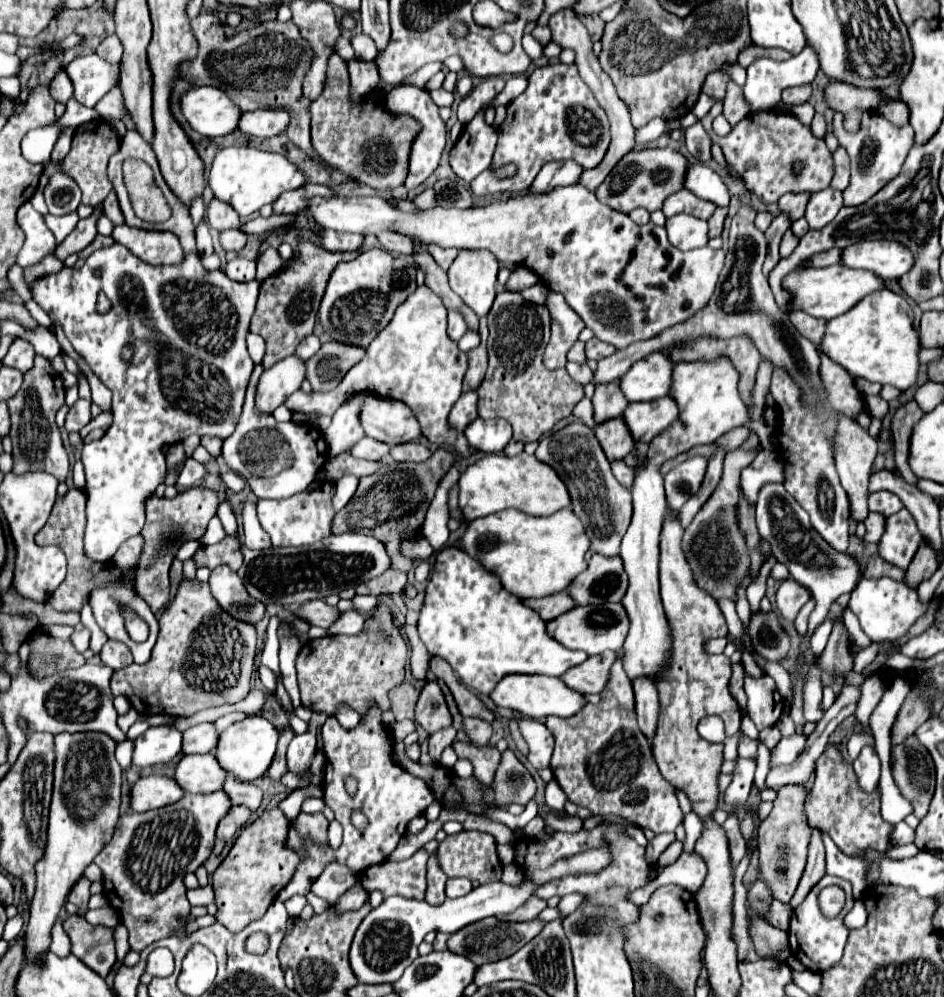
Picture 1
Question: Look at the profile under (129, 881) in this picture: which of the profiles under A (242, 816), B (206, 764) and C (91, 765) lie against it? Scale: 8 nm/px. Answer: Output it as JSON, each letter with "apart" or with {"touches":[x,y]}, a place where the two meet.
{"A":{"touches":[220,820]},"B":{"touches":[203,793]},"C":{"touches":[109,841]}}

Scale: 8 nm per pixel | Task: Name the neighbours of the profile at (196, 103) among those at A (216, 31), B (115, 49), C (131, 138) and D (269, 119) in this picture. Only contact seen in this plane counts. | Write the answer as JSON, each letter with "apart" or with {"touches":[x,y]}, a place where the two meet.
{"A":{"touches":[222,91]},"B":"apart","C":"apart","D":{"touches":[239,121]}}

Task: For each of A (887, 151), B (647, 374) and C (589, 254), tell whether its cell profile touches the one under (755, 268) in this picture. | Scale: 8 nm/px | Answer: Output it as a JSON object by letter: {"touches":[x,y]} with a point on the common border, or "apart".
{"A":"apart","B":{"touches":[639,360]},"C":{"touches":[686,318]}}

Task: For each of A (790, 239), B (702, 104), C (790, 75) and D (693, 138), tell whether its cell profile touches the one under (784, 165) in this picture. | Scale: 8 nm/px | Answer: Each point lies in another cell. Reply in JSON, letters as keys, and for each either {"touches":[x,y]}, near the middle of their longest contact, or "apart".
{"A":"apart","B":{"touches":[708,110]},"C":{"touches":[760,110]},"D":{"touches":[706,132]}}

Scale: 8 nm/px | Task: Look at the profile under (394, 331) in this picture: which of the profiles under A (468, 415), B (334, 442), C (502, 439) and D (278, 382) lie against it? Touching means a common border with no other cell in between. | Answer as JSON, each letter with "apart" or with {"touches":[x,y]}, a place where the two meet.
{"A":{"touches":[449,413]},"B":{"touches":[351,395]},"C":{"touches":[468,442]},"D":{"touches":[288,396]}}

